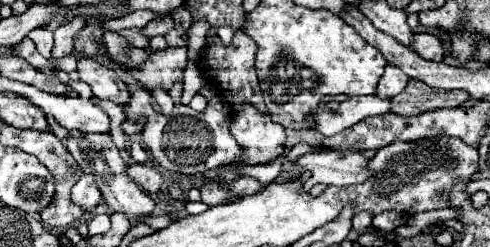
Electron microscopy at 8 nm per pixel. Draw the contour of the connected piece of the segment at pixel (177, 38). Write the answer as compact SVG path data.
M174 26L164 38L166 38L168 46L174 46L174 48L188 44L188 34L186 34L186 30L182 26Z

